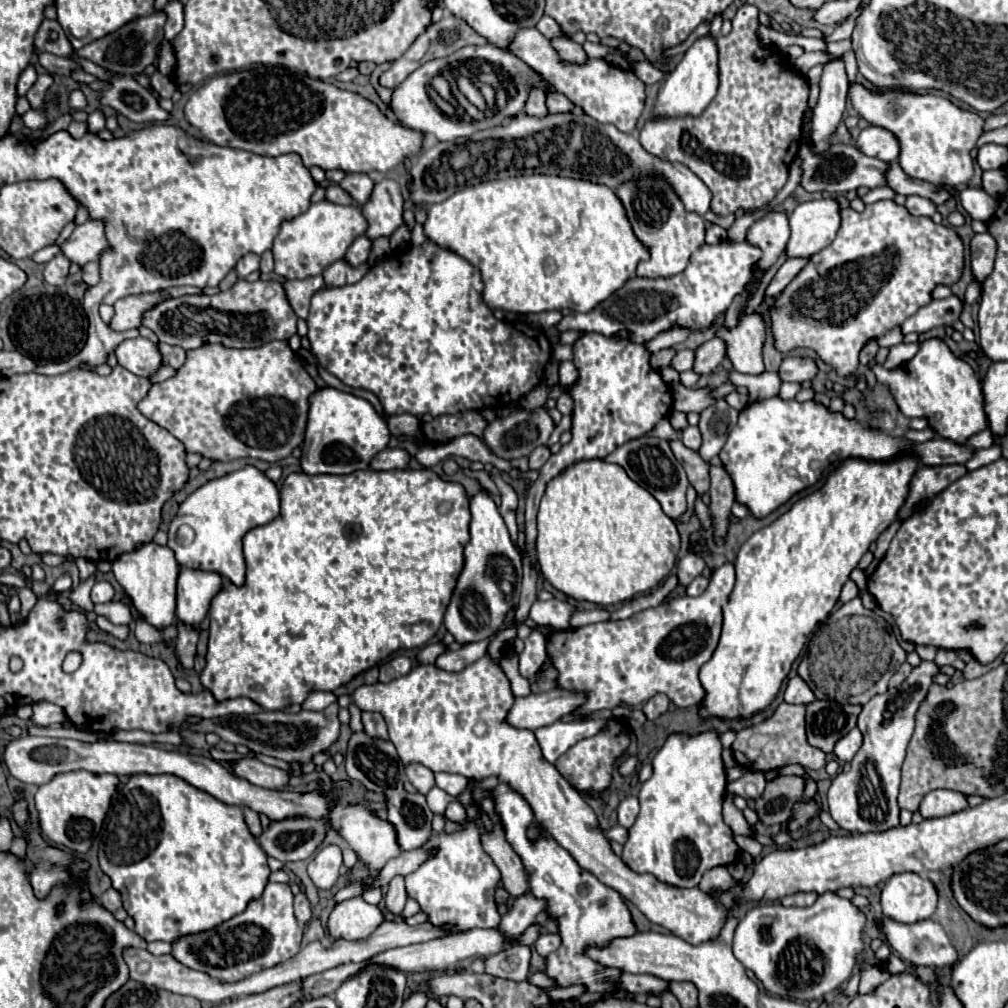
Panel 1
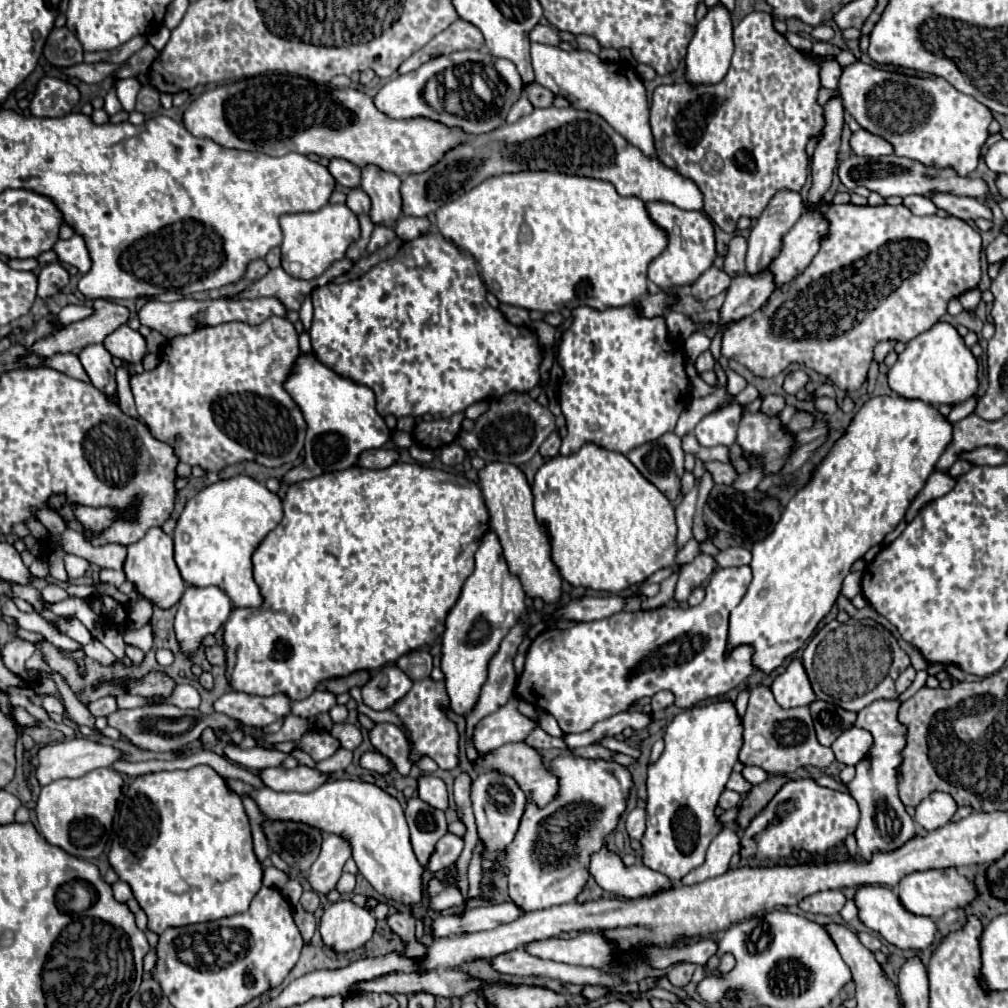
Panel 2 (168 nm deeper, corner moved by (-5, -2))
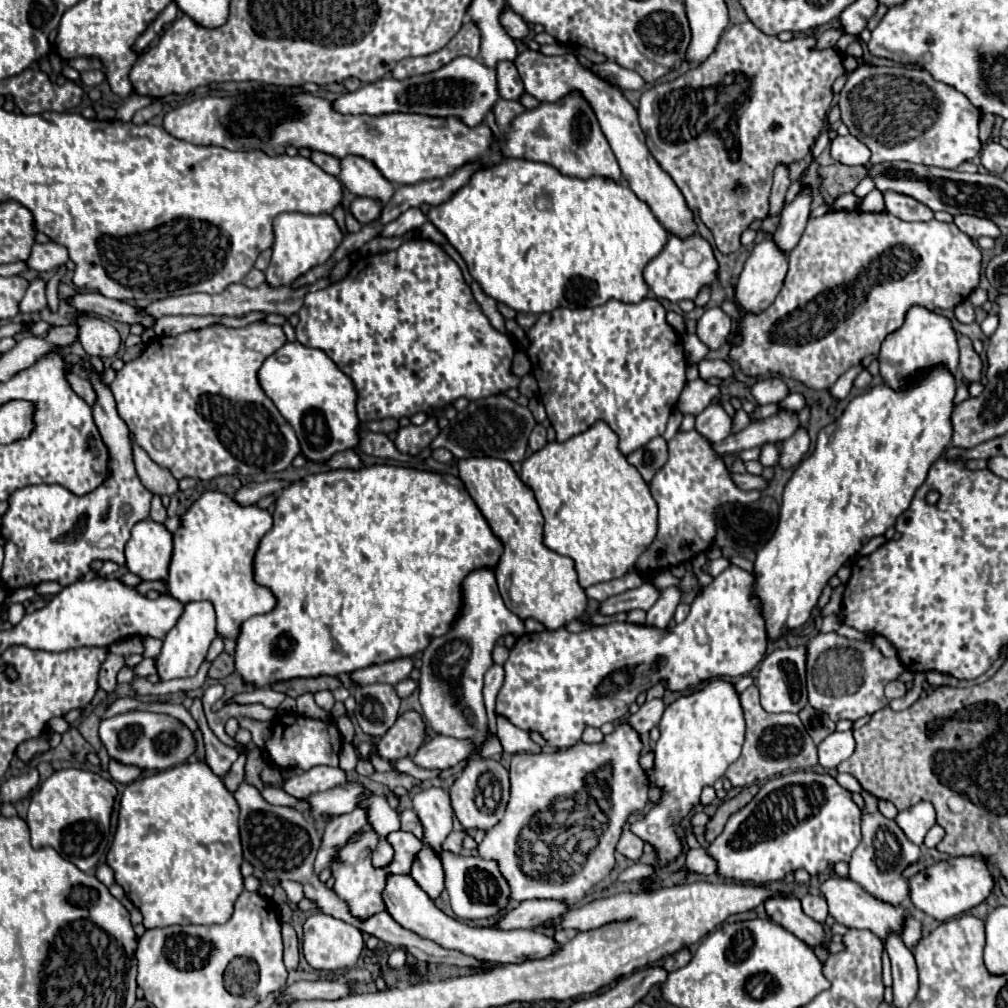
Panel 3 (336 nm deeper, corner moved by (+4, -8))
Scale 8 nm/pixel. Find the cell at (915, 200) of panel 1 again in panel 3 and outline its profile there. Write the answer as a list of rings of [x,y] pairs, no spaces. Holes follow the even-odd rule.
[[[886,191],[884,201],[886,201],[886,211],[902,221],[930,221],[934,217],[934,213],[926,205],[900,193]]]

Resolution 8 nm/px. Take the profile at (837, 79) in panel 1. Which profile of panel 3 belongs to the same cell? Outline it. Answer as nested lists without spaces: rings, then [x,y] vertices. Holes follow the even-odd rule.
[[[804,187],[792,203],[788,203],[780,215],[780,223],[776,229],[776,235],[772,239],[778,243],[782,251],[792,251],[808,223],[810,217],[810,205],[812,205],[812,189]]]

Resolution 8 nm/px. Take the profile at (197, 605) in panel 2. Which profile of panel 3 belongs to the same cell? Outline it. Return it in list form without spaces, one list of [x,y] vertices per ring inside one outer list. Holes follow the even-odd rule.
[[[192,601],[184,605],[184,613],[180,615],[178,623],[168,631],[164,637],[162,651],[158,655],[158,675],[162,681],[176,679],[176,677],[194,677],[198,667],[202,665],[210,643],[218,637],[216,633],[216,613],[210,601]]]

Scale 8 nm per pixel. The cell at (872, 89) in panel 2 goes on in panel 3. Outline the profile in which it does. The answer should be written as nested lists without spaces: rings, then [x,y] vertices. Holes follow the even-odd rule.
[[[858,65],[840,91],[838,107],[850,133],[872,151],[870,163],[910,161],[956,169],[980,153],[980,111],[960,91],[936,81],[920,67]]]

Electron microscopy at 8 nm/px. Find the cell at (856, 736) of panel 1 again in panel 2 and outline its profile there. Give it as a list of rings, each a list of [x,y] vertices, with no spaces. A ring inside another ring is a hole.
[[[853,725],[851,729],[843,731],[837,737],[837,741],[831,745],[831,749],[833,749],[835,759],[839,763],[843,763],[843,765],[857,765],[867,755],[871,745],[873,745],[871,733]]]

